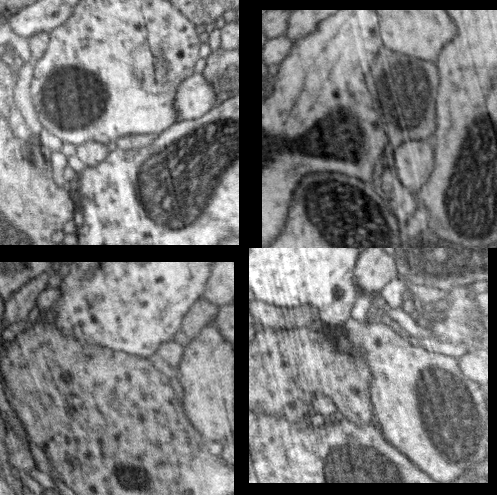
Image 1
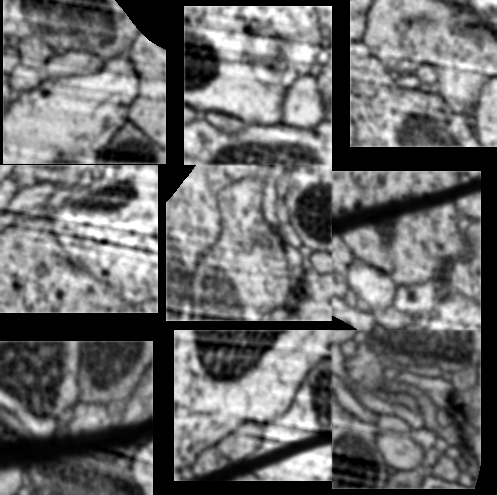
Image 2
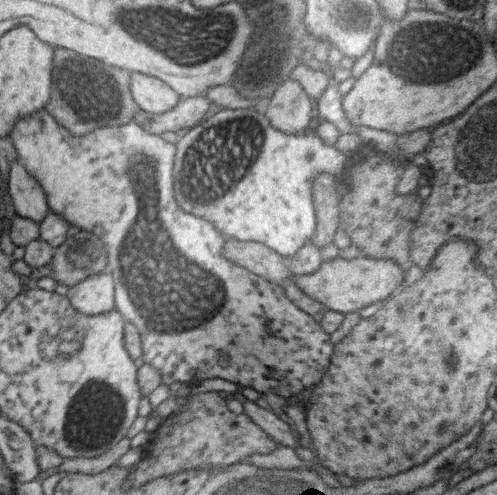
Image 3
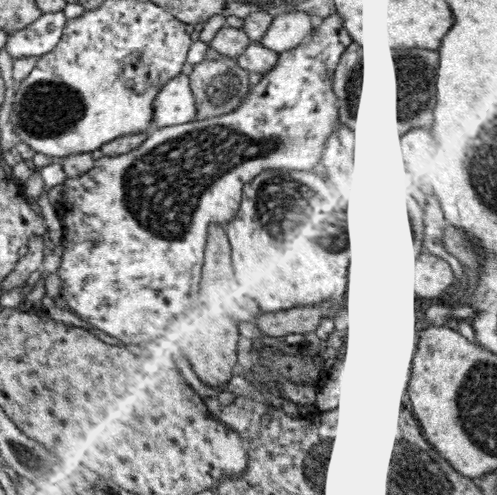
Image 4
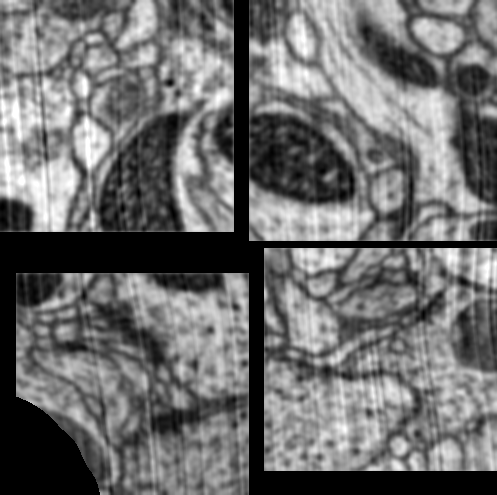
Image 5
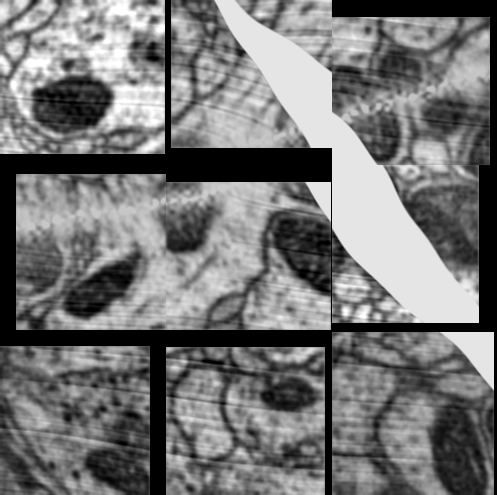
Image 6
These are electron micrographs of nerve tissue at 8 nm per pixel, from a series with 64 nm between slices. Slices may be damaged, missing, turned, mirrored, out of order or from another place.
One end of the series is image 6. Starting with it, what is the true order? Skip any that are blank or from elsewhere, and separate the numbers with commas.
6, 2, 1, 3, 4, 5

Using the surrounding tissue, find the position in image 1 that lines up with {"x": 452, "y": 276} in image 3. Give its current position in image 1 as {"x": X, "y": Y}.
{"x": 212, "y": 483}

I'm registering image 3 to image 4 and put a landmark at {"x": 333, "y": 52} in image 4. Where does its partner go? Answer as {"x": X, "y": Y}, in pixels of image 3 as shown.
{"x": 54, "y": 140}

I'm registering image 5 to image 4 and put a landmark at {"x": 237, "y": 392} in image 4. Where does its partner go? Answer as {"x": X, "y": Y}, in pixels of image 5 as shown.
{"x": 357, "y": 346}

